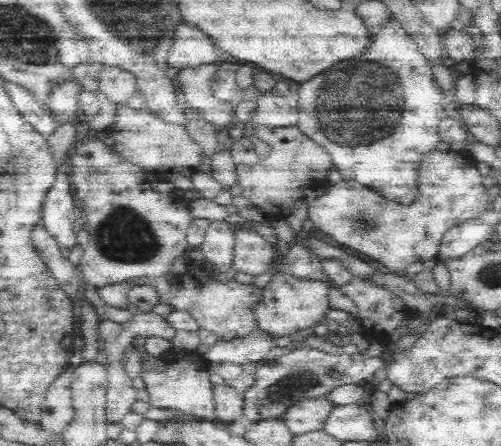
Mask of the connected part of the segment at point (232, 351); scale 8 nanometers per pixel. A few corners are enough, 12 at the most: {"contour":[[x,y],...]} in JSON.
{"contour":[[254,329],[218,341],[205,355],[212,365],[258,366],[273,339]]}

